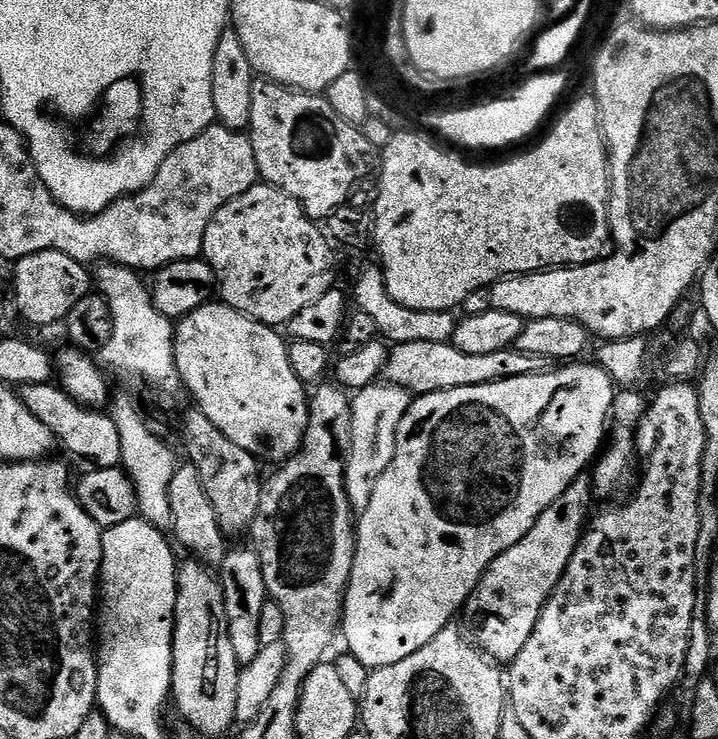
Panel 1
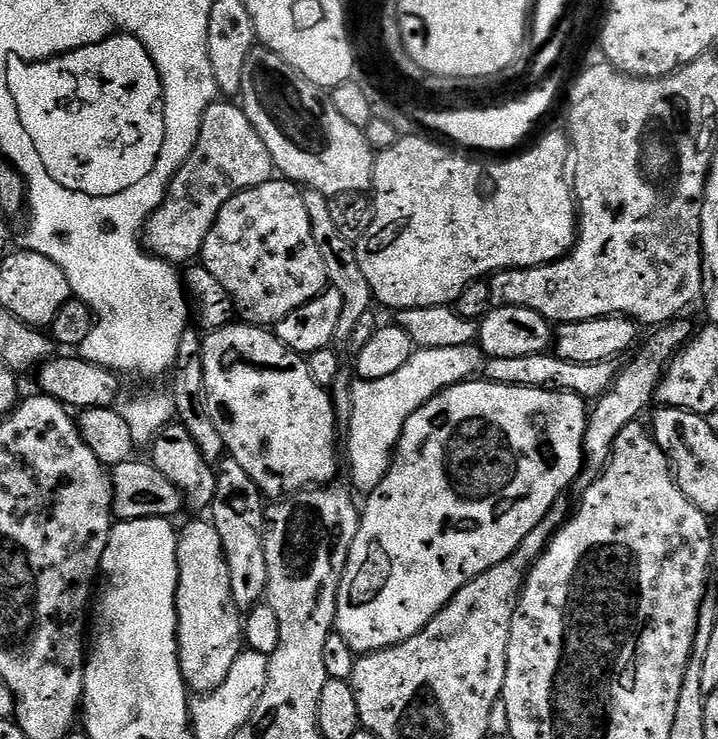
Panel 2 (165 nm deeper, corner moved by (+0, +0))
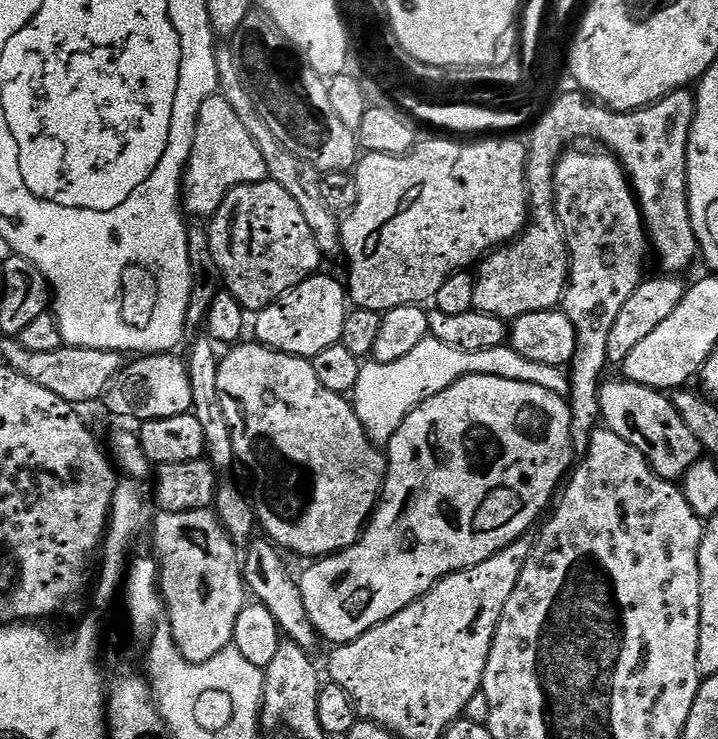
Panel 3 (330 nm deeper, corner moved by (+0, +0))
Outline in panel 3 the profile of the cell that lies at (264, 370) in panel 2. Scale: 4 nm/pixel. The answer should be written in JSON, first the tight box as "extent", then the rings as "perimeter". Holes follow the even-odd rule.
{"extent":[218,342,388,558],"perimeter":[[[240,342],[229,347],[225,351],[228,353],[223,353],[220,356],[218,390],[222,402],[222,414],[226,414],[226,422],[230,426],[230,434],[234,438],[237,461],[241,465],[245,464],[260,479],[260,485],[257,486],[256,492],[260,495],[264,508],[262,506],[256,508],[259,527],[262,529],[263,535],[285,553],[291,554],[293,552],[296,556],[312,556],[308,558],[334,556],[337,552],[349,548],[360,539],[368,521],[372,518],[372,513],[376,510],[380,494],[384,490],[384,478],[388,474],[388,462],[385,453],[373,444],[371,438],[366,434],[362,422],[358,422],[356,411],[353,410],[351,403],[345,397],[326,390],[326,386],[322,386],[322,382],[318,382],[318,374],[314,374],[311,359],[303,356],[291,356],[285,352],[268,348],[259,342],[244,343]]]}

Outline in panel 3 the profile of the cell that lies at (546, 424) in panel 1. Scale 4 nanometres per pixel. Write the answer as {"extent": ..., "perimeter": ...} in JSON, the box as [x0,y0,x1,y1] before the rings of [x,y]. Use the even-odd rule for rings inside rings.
{"extent":[298,376,574,646],"perimeter":[[[467,376],[454,382],[446,390],[434,394],[434,398],[422,402],[404,419],[402,426],[398,426],[394,438],[386,445],[386,459],[388,474],[384,478],[384,490],[360,539],[334,556],[326,556],[309,563],[312,565],[305,570],[304,577],[301,575],[298,580],[300,585],[298,599],[306,606],[306,614],[310,614],[310,622],[315,626],[317,633],[323,639],[325,636],[330,642],[329,645],[332,646],[345,644],[366,634],[366,630],[394,618],[394,614],[406,610],[406,606],[410,606],[415,600],[426,595],[443,576],[461,572],[470,566],[478,566],[478,562],[486,562],[486,558],[498,554],[506,546],[521,539],[525,535],[524,531],[532,523],[535,525],[541,519],[540,511],[544,507],[547,509],[553,503],[562,481],[569,475],[570,465],[574,460],[572,411],[568,408],[567,399],[550,390],[542,390],[542,386],[534,386],[526,382],[510,382],[506,378],[493,376]]]}

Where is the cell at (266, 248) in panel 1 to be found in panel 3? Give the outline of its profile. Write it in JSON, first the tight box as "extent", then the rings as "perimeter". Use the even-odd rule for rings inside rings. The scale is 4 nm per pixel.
{"extent":[207,179,321,313],"perimeter":[[[270,179],[230,190],[222,206],[210,217],[207,232],[210,253],[213,254],[223,287],[249,313],[261,312],[270,302],[321,271],[318,242],[314,242],[314,234],[310,234],[310,225],[306,223],[302,210],[298,210],[298,202],[294,202],[282,186]]]}

